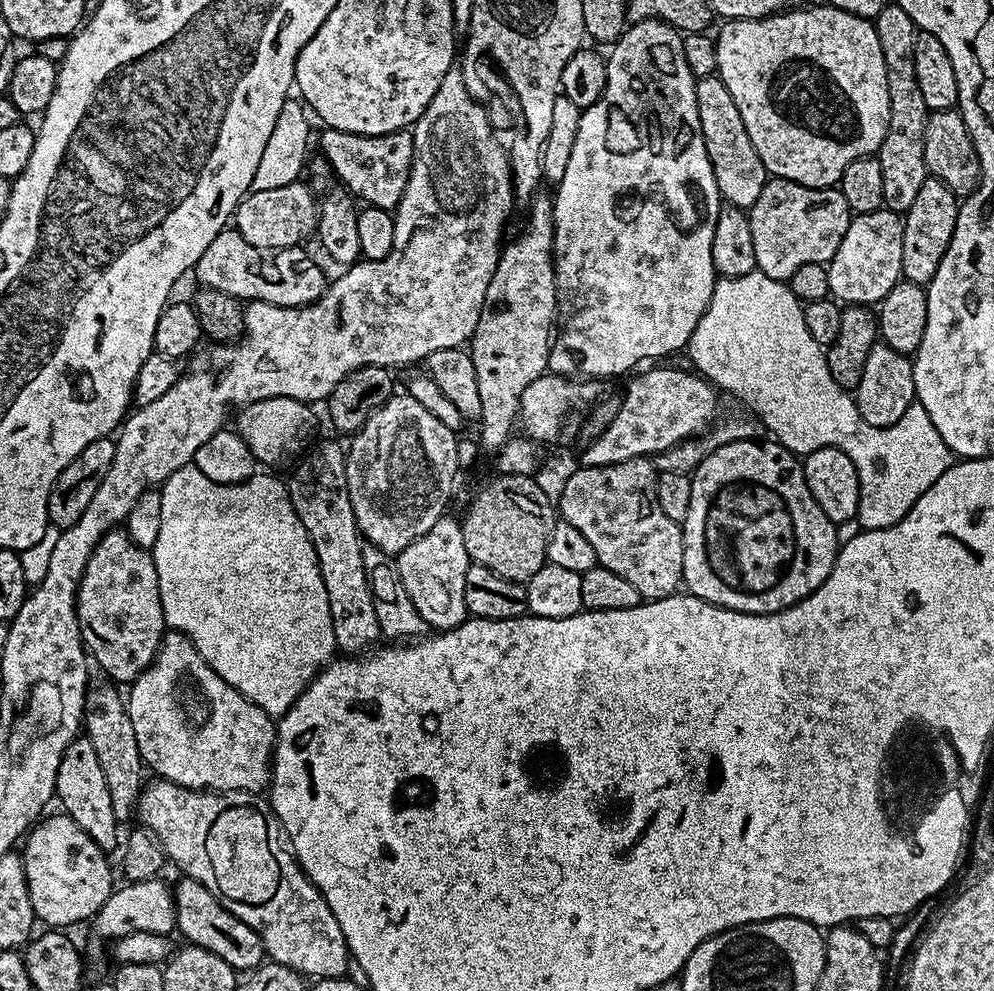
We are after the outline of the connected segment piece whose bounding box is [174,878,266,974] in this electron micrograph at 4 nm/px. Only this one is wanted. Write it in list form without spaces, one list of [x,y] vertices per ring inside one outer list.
[[[180,878],[174,884],[174,895],[176,928],[185,936],[188,944],[196,944],[202,950],[210,950],[210,954],[218,954],[222,962],[226,962],[240,974],[255,970],[265,963],[266,953],[260,935],[250,930],[250,926],[246,926],[242,918],[234,918],[234,914],[230,914],[230,910],[226,910],[226,906],[222,906],[222,902],[218,902],[218,898],[214,898],[214,894],[210,894],[210,890],[202,886],[202,882]]]

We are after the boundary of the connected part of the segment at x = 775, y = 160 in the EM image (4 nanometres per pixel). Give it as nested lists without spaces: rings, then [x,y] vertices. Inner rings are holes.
[[[800,6],[795,10],[777,12],[776,15],[761,20],[729,20],[719,26],[720,33],[715,33],[714,36],[718,54],[716,71],[726,90],[730,90],[730,98],[734,98],[738,114],[742,114],[746,134],[750,134],[750,142],[754,142],[754,150],[758,150],[758,158],[762,158],[769,174],[781,176],[790,182],[798,182],[802,186],[830,188],[839,185],[842,174],[846,166],[850,166],[850,162],[879,153],[882,138],[886,138],[886,126],[890,122],[890,90],[886,86],[886,62],[882,58],[882,46],[878,46],[876,25],[872,20],[864,20],[846,10],[827,6],[821,8]]]

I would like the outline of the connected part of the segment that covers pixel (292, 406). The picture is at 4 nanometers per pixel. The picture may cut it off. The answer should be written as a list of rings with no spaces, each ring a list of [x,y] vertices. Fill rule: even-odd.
[[[268,398],[262,402],[245,405],[238,413],[236,431],[246,442],[253,459],[260,463],[278,468],[291,467],[311,447],[318,418],[309,403],[290,398]]]

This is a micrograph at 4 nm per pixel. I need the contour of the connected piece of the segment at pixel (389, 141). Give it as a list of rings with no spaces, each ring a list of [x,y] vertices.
[[[324,128],[321,133],[319,155],[327,160],[335,179],[357,201],[374,208],[389,210],[395,210],[400,205],[406,182],[410,178],[412,163],[416,161],[411,131],[350,134],[346,130]]]

